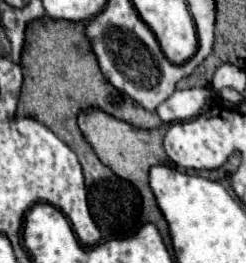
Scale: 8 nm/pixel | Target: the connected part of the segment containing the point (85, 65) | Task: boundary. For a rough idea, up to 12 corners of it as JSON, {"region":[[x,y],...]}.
{"region":[[41,17],[21,53],[23,113],[69,145],[99,105],[139,129],[163,121],[99,71],[83,21]]}

